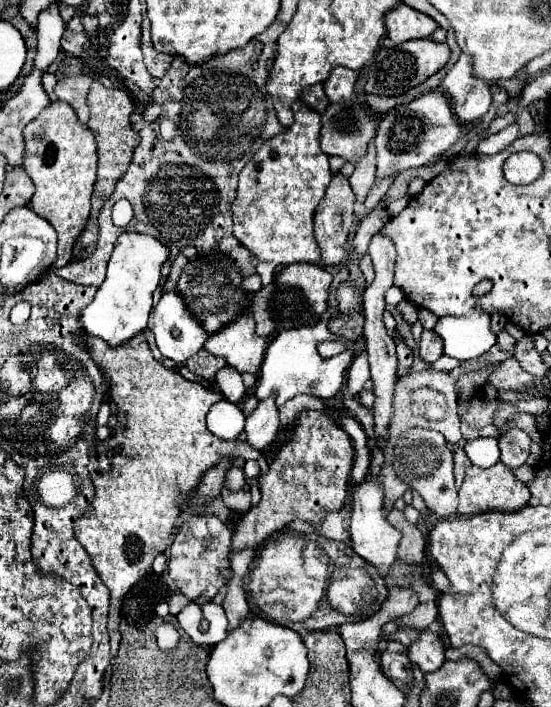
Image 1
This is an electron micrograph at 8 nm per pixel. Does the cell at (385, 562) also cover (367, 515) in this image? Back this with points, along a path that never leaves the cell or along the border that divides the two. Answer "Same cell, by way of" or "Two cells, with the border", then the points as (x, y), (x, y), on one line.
Same cell, by way of (372, 539)

